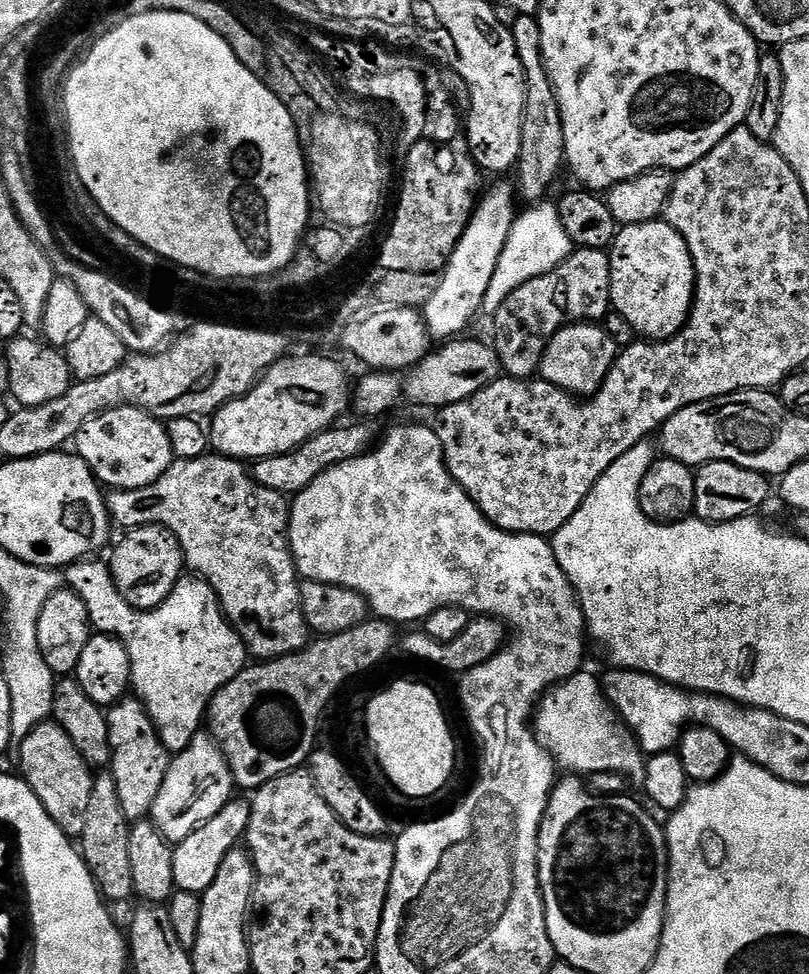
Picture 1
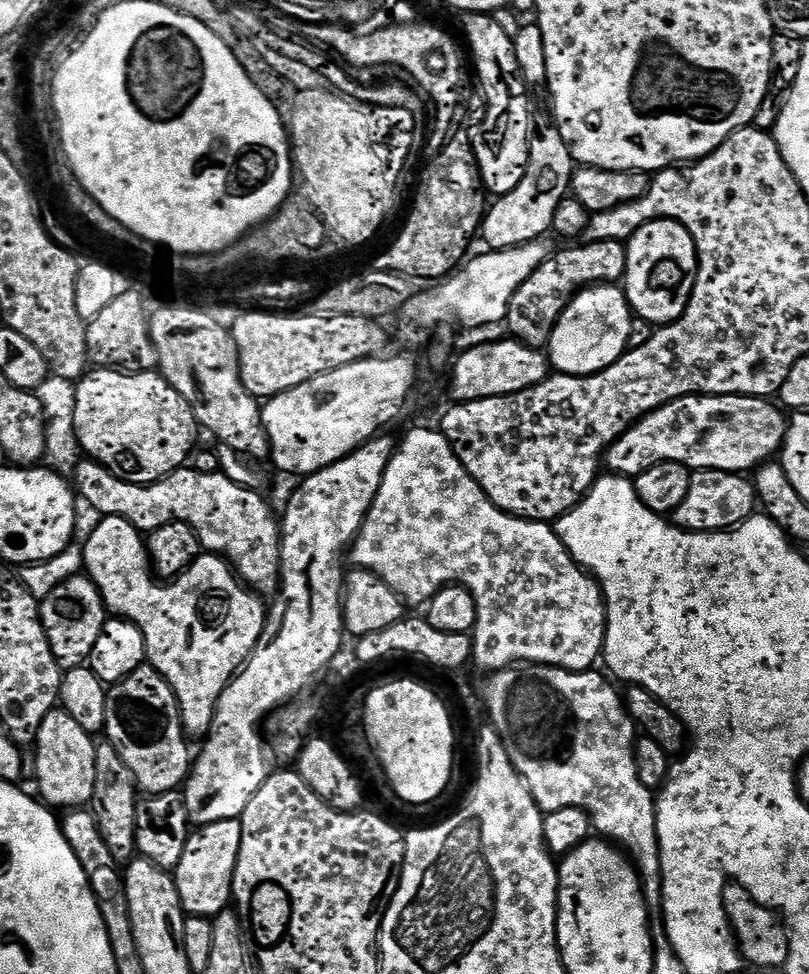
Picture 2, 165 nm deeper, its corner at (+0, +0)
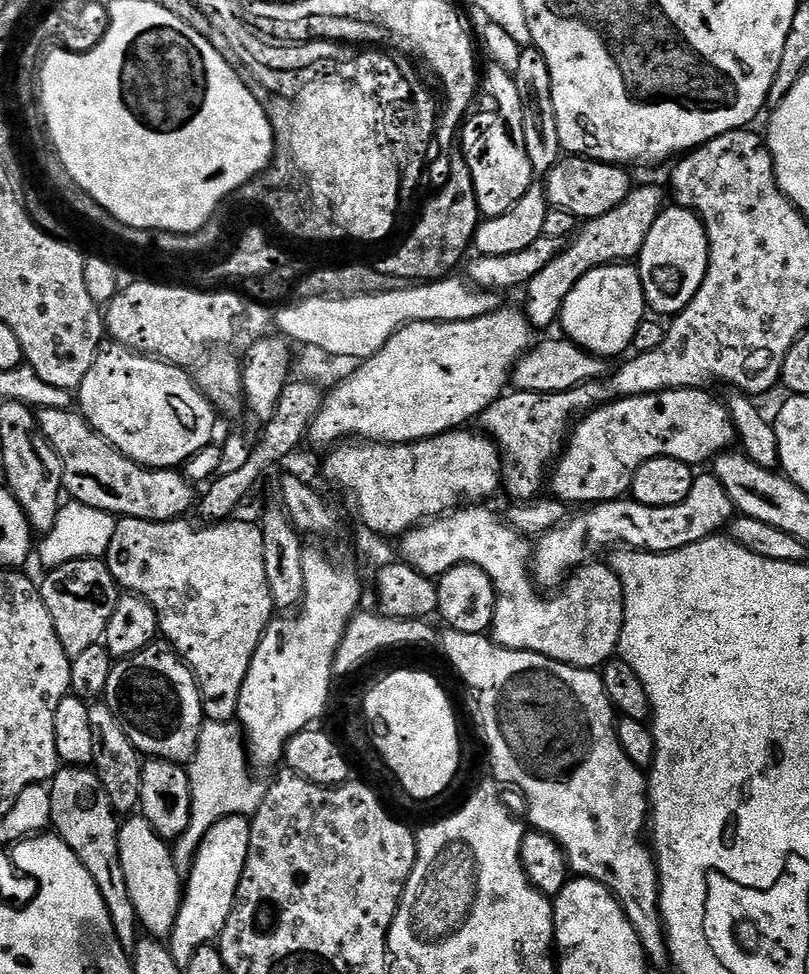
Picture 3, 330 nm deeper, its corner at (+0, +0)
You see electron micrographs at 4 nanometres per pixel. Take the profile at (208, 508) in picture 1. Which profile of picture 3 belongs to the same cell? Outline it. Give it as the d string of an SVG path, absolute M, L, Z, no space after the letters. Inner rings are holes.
M41 408L36 412L36 423L62 462L63 491L67 495L69 492L75 503L111 512L117 518L129 516L154 522L166 522L173 519L174 514L184 514L191 504L193 507L193 485L179 471L141 468L99 436L79 411Z

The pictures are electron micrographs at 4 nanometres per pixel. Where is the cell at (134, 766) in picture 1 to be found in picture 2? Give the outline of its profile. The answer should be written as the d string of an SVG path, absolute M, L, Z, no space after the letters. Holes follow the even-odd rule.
M145 662L138 670L134 670L134 674L126 674L126 678L108 688L103 735L112 743L114 750L122 754L122 762L130 766L141 793L157 796L163 792L175 792L188 779L194 763L194 752L188 749L190 740L180 717L178 698L174 690L170 690L170 682L166 682L166 678L162 678L162 674L158 674L151 664Z

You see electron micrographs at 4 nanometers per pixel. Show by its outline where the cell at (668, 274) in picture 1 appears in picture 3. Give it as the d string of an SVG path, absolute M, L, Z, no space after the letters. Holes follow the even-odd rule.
M679 206L665 207L660 216L650 226L646 242L638 257L638 267L642 278L644 303L652 308L657 317L671 318L685 308L698 294L702 278L708 269L708 239L704 224L695 212Z

